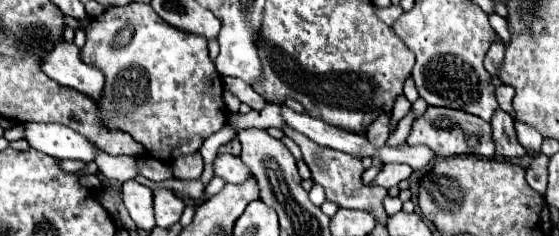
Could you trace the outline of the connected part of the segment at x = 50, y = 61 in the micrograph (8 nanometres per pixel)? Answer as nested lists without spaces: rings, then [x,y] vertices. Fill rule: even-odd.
[[[60,42],[42,62],[42,70],[56,80],[58,84],[70,86],[74,90],[84,92],[94,102],[102,98],[104,92],[104,76],[100,68],[86,64],[80,58],[80,50],[74,44]]]

